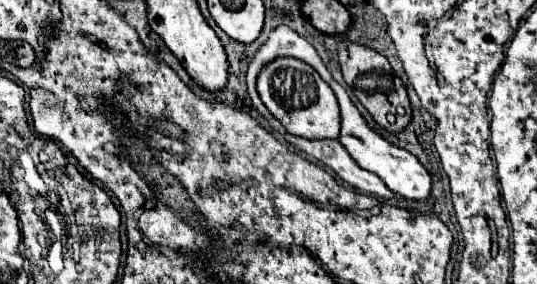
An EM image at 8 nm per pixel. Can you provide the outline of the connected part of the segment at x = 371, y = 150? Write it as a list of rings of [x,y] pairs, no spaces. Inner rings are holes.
[[[312,62],[310,64],[320,76],[322,80],[326,80],[330,84],[330,88],[334,90],[338,102],[340,102],[340,114],[342,114],[342,130],[340,130],[340,142],[342,146],[350,152],[350,156],[358,162],[358,166],[362,166],[364,170],[370,170],[374,172],[376,176],[380,176],[386,186],[394,192],[394,194],[400,194],[408,200],[426,200],[430,196],[430,190],[432,190],[432,178],[430,174],[426,172],[426,168],[418,162],[416,156],[412,156],[410,152],[402,150],[402,148],[396,148],[392,146],[388,140],[384,140],[380,134],[376,134],[368,124],[366,120],[362,118],[362,114],[356,110],[356,106],[350,102],[346,90],[330,76],[330,72],[326,70],[326,66],[322,62]]]

